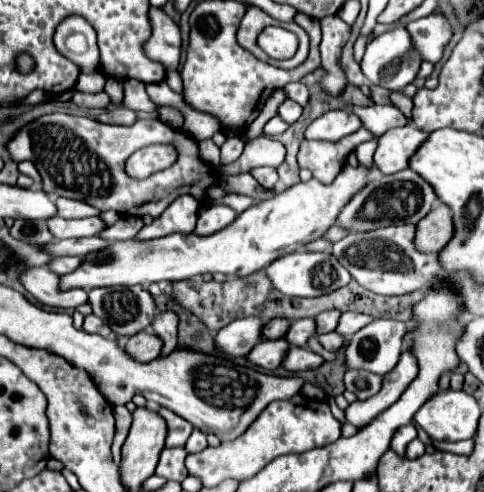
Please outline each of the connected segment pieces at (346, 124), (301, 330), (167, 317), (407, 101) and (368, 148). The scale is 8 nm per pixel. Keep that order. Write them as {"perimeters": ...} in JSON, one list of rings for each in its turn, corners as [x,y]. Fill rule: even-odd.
{"perimeters":[[[[329,111],[315,119],[307,131],[305,139],[317,139],[317,141],[339,141],[351,133],[355,133],[361,127],[361,119],[351,111]]],[[[307,317],[307,319],[299,319],[291,323],[291,331],[287,331],[285,339],[289,339],[289,343],[293,345],[307,345],[309,337],[313,337],[317,333],[317,323],[315,319]]],[[[161,311],[153,321],[153,331],[163,339],[161,355],[169,355],[177,345],[177,323],[179,317],[173,311]]],[[[391,93],[389,95],[389,101],[391,105],[395,105],[399,111],[403,111],[403,115],[411,121],[411,109],[413,109],[413,99],[403,95],[403,93]]],[[[371,139],[371,141],[361,143],[361,145],[355,149],[355,153],[357,153],[357,157],[359,157],[359,163],[363,163],[363,165],[373,165],[373,153],[375,153],[375,149],[377,149],[377,139]]]]}

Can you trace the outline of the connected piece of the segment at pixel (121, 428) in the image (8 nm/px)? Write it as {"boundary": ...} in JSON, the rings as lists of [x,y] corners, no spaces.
{"boundary":[[[113,407],[115,413],[115,421],[117,421],[117,431],[115,431],[115,441],[113,441],[113,459],[119,465],[121,463],[121,445],[127,439],[129,427],[131,427],[131,413],[127,411],[127,407]]]}

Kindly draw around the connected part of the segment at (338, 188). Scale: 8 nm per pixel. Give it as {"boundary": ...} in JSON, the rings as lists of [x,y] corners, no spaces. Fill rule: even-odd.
{"boundary":[[[345,165],[333,183],[325,185],[317,179],[307,183],[297,183],[271,199],[259,201],[249,207],[223,231],[209,237],[189,235],[169,235],[153,241],[113,241],[105,249],[87,253],[83,263],[67,275],[61,275],[59,289],[95,289],[95,287],[115,287],[115,285],[151,285],[157,281],[183,281],[205,273],[225,273],[235,277],[247,277],[255,271],[265,269],[269,263],[281,255],[293,253],[307,243],[323,237],[329,227],[335,225],[337,215],[349,203],[349,199],[359,193],[369,183],[369,167]]]}

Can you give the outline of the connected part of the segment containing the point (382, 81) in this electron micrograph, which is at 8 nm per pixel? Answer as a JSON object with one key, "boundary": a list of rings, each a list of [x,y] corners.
{"boundary":[[[395,27],[393,31],[387,31],[383,35],[379,35],[377,39],[373,39],[367,49],[365,49],[365,57],[361,61],[361,69],[365,73],[365,77],[375,83],[381,85],[389,91],[401,91],[403,87],[407,87],[409,83],[415,81],[419,67],[421,67],[423,59],[419,55],[419,51],[415,51],[411,35],[405,27]]]}

